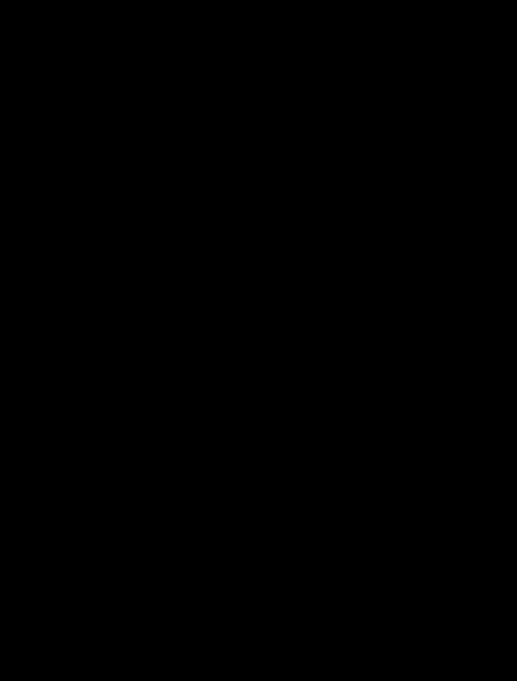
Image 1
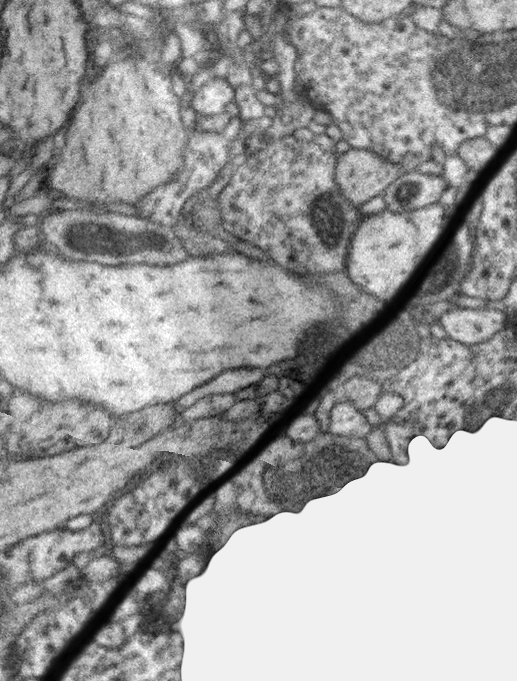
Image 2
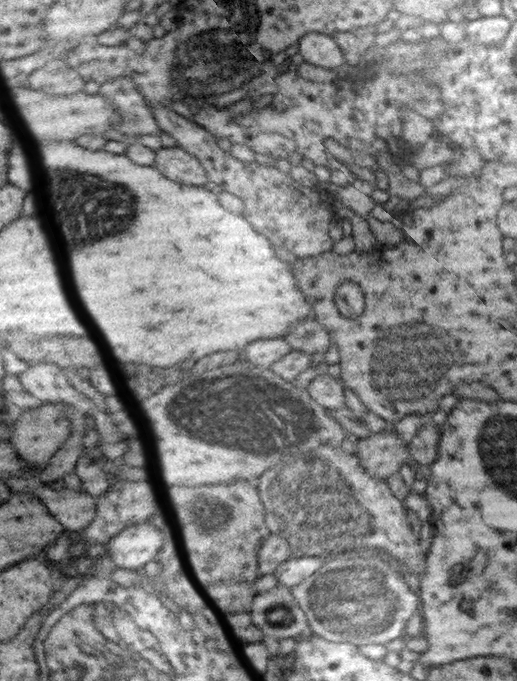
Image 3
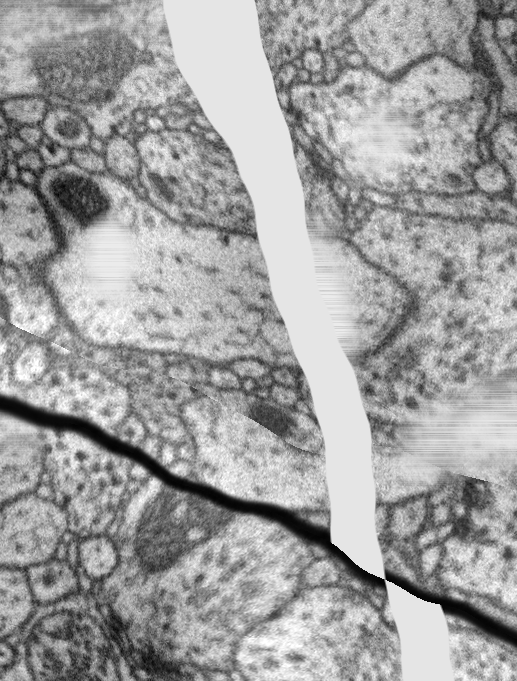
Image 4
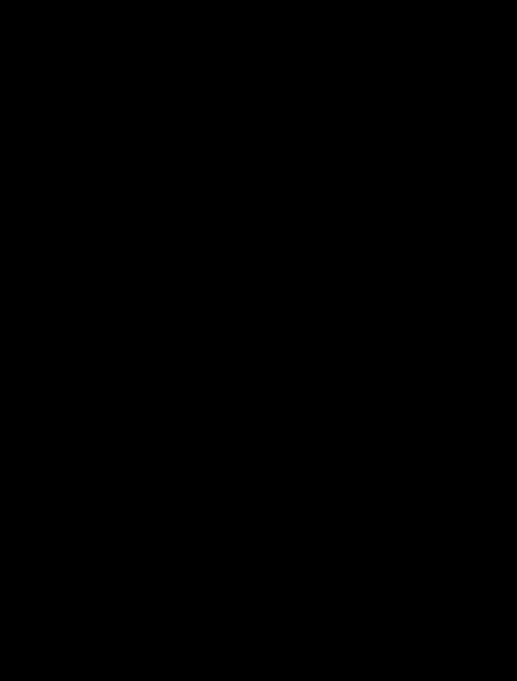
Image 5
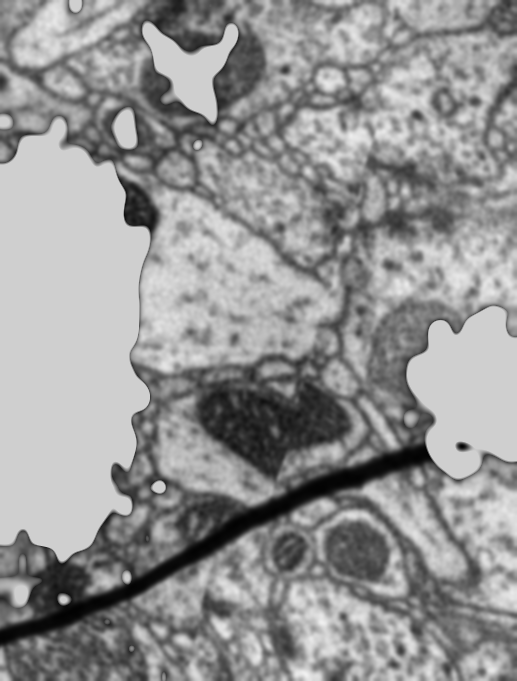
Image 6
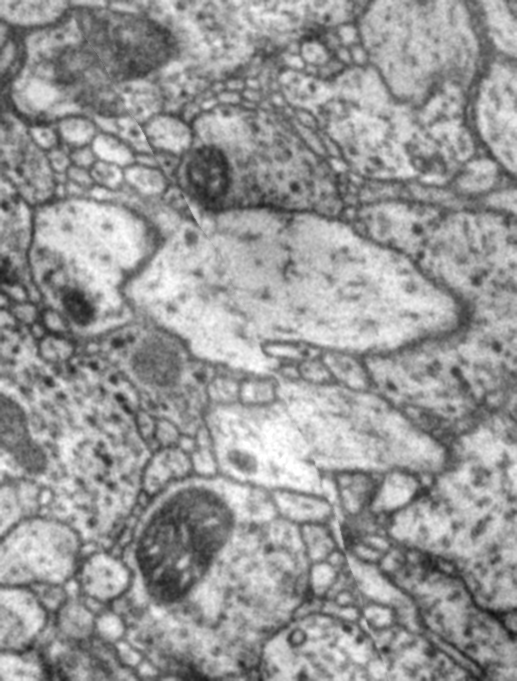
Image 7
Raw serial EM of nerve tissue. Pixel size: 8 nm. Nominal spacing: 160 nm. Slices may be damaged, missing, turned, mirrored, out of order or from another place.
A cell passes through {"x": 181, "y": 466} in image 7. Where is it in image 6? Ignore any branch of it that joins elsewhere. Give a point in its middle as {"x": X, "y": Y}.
{"x": 119, "y": 529}

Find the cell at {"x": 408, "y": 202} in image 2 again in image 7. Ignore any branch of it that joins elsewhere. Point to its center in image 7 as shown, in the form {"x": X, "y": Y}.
{"x": 147, "y": 181}

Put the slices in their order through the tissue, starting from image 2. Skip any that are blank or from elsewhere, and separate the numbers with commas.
2, 7, 4, 6, 3

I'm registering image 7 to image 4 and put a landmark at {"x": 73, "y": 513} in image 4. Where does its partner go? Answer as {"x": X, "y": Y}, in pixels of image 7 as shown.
{"x": 79, "y": 532}

